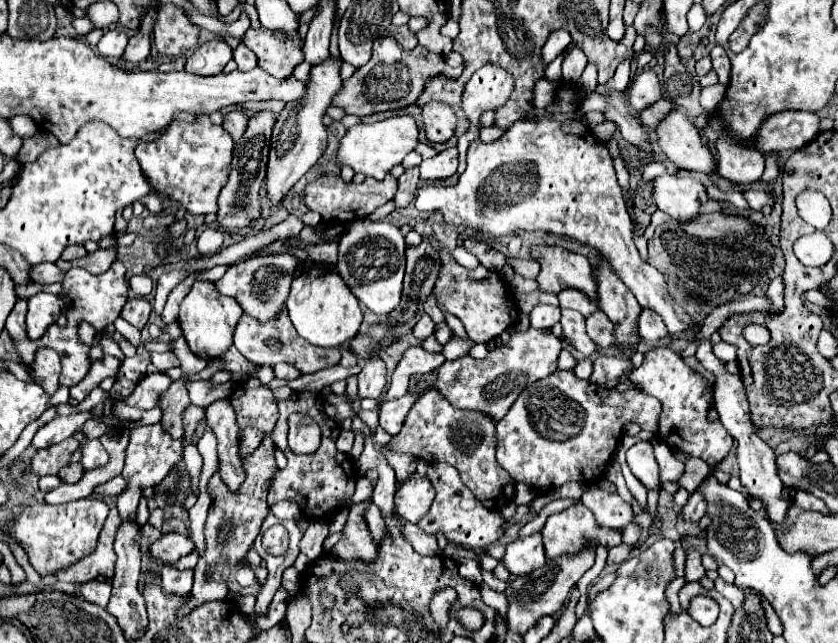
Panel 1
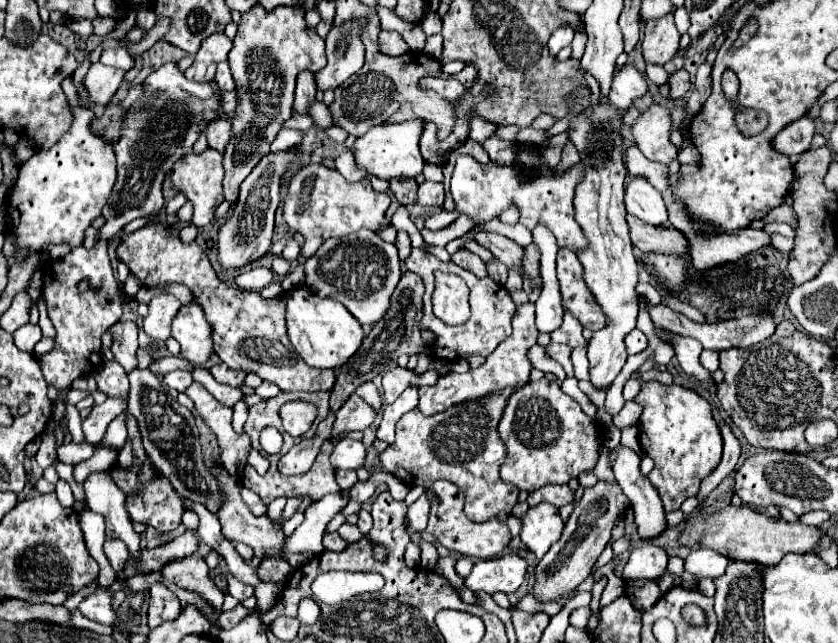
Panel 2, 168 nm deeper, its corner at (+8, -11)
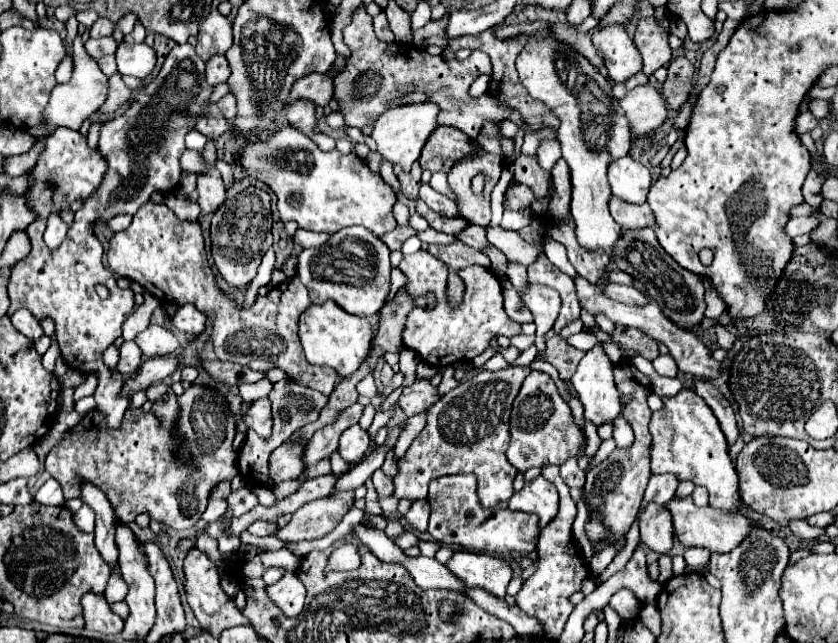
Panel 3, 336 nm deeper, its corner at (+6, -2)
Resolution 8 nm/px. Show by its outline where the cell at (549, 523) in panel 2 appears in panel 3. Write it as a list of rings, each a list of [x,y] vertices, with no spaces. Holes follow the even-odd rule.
[[[536,477],[530,485],[524,485],[520,493],[514,493],[508,505],[510,511],[524,511],[538,515],[538,527],[544,529],[558,513],[558,491],[546,479]]]

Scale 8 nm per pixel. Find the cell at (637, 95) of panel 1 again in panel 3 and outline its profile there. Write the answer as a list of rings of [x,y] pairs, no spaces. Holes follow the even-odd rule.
[[[612,25],[594,35],[594,45],[606,59],[608,77],[616,83],[628,81],[632,75],[642,71],[642,57],[634,41],[628,37],[626,29]]]

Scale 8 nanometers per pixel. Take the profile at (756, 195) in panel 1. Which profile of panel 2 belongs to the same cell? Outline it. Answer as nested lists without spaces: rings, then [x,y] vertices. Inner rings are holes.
[[[788,198],[786,204],[774,208],[766,218],[764,222],[786,222],[788,226],[792,226],[796,230],[796,214],[792,212],[792,200]]]

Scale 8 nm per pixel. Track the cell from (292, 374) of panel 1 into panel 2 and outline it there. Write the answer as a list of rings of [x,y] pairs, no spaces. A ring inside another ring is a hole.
[[[262,382],[262,386],[258,386],[258,388],[254,390],[254,394],[260,396],[262,400],[268,400],[268,398],[276,396],[278,392],[280,392],[280,388],[278,388],[276,384],[272,384],[272,382]]]

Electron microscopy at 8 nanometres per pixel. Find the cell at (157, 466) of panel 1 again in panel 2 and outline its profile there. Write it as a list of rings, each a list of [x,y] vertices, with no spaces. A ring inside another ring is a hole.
[[[108,540],[104,544],[104,552],[106,552],[106,556],[108,556],[108,560],[110,560],[110,564],[112,564],[114,572],[116,572],[116,580],[122,584],[122,590],[126,594],[130,594],[132,590],[128,586],[128,578],[124,576],[124,566],[128,562],[128,548],[124,546],[122,540]]]

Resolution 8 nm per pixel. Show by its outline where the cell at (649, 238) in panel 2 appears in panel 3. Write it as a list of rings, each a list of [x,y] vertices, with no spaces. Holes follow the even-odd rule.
[[[612,197],[610,213],[622,229],[644,229],[644,227],[656,229],[658,227],[656,219],[654,219],[654,213],[650,211],[648,203],[632,205],[632,203],[626,203],[618,197]]]

